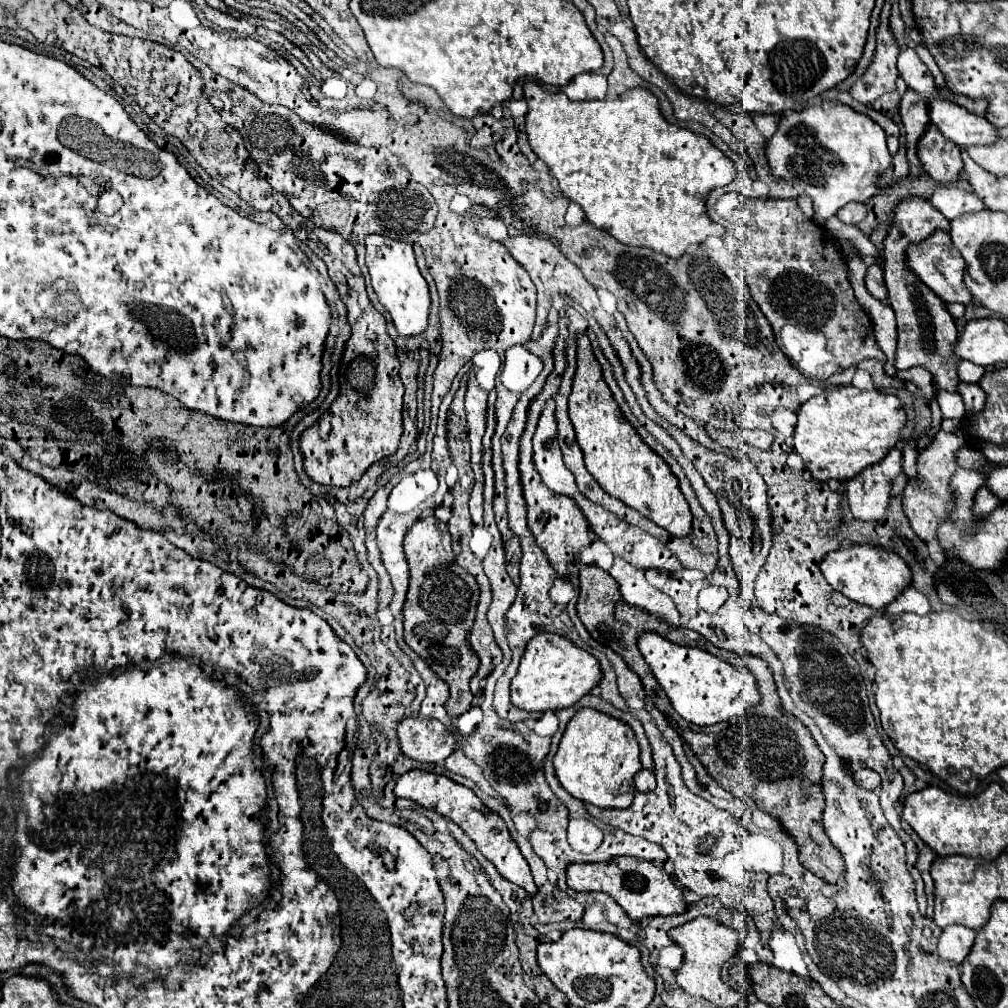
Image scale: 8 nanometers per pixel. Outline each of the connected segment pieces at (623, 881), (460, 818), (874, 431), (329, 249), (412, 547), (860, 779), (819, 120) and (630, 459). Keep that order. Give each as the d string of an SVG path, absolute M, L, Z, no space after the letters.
M615 857L603 863L573 863L567 867L567 881L573 891L603 891L611 895L633 921L655 915L679 915L687 911L681 889L675 887L673 879L651 861L639 857Z
M415 769L415 771L407 771L399 777L399 781L395 785L395 797L397 799L411 799L421 807L433 809L433 811L441 813L443 817L451 819L453 823L457 823L465 831L465 835L477 845L477 849L483 853L483 857L487 857L507 881L523 887L529 895L533 895L537 891L537 885L535 885L533 875L529 871L529 865L527 865L525 857L521 855L517 843L513 841L505 821L497 813L489 811L471 789L455 783L453 779L449 779L445 775Z
M853 385L811 397L801 405L797 417L793 451L801 455L805 469L809 469L817 481L847 481L865 467L879 463L893 447L897 447L901 431L907 425L907 413L895 395L877 389L861 391Z
M279 193L277 217L303 241L319 259L325 261L329 277L335 283L345 307L347 321L351 325L351 335L345 341L341 357L341 377L345 383L339 385L339 395L331 405L331 431L327 441L317 441L309 445L307 431L299 437L299 449L303 455L303 469L309 479L319 485L349 487L361 479L361 475L383 457L395 455L401 435L401 403L403 403L403 383L399 381L399 361L395 355L395 345L387 335L385 317L369 303L365 291L365 279L357 265L355 249L343 241L337 233L315 227L305 221L289 201Z
M435 515L419 519L405 535L405 557L411 571L411 583L407 591L407 599L403 603L403 625L405 625L405 643L431 667L431 671L443 679L449 685L449 699L445 703L445 709L449 715L461 715L471 707L471 691L469 691L469 679L475 675L479 667L479 657L471 649L467 641L467 633L475 619L475 607L479 599L479 587L477 581L455 563L455 555L451 549L451 535L447 531L447 523L439 521Z
M859 769L855 775L853 775L855 783L863 789L877 789L879 783L881 783L881 777L879 773L875 773L873 769Z
M835 101L785 113L777 131L765 141L765 157L775 179L799 185L813 201L813 221L825 227L827 219L849 201L865 203L877 193L877 177L891 165L885 131L865 113Z
M585 335L579 337L575 351L577 369L569 395L569 417L575 427L577 443L583 451L587 471L609 495L655 521L671 535L687 535L691 529L691 511L679 489L675 473L643 443L637 431L623 417L607 383L603 381L601 367L593 357L591 343Z

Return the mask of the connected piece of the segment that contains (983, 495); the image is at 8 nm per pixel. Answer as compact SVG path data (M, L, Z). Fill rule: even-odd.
M981 487L981 489L975 493L975 501L973 501L971 511L975 513L977 521L985 521L985 517L987 517L989 513L993 513L997 507L999 507L999 497L997 497L993 491L989 491L987 487Z

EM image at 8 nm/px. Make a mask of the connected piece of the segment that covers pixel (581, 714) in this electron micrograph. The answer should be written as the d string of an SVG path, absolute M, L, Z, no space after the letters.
M581 709L563 733L553 767L561 787L575 799L601 809L627 809L635 793L633 777L641 771L639 745L627 723L595 709Z

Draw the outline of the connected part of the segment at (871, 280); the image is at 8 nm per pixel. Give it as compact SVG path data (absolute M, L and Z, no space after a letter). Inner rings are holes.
M871 265L867 267L867 275L865 275L865 285L867 285L867 291L885 301L887 299L887 287L885 287L885 281L883 281L883 269L879 265Z

